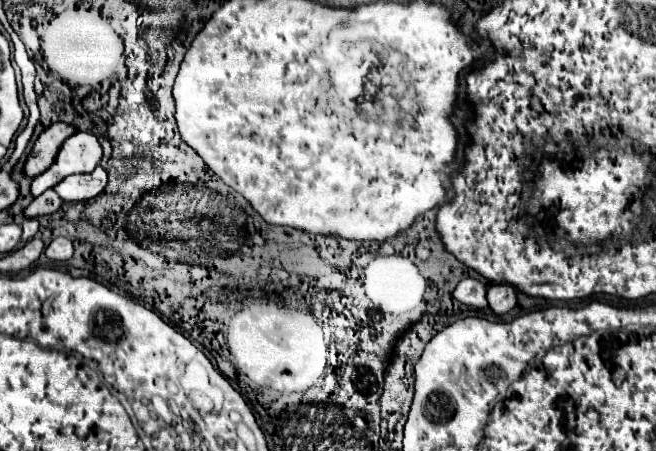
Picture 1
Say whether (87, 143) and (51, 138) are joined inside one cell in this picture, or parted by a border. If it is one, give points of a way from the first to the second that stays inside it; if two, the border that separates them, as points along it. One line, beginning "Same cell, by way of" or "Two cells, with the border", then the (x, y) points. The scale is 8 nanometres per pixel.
Two cells, with the border (33, 179), (39, 176), (39, 174), (46, 172), (47, 168), (53, 165), (54, 159), (57, 158), (57, 154), (61, 150), (64, 141), (78, 131)

